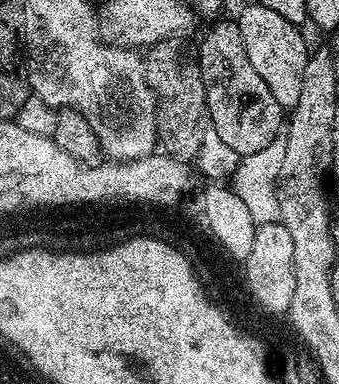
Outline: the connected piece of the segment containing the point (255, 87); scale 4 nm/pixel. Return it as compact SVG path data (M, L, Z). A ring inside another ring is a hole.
M219 19L217 22L214 22L214 23L219 22L219 24L214 24L214 25L211 26L210 33L208 33L207 36L204 37L203 40L202 40L202 45L200 45L199 47L197 46L196 55L197 55L198 64L201 68L201 70L202 70L202 80L203 80L203 84L204 84L204 90L206 91L206 111L208 113L209 127L214 128L216 130L216 134L220 134L220 142L225 142L225 144L228 145L228 147L230 147L231 150L236 150L236 154L239 156L239 158L241 158L241 157L246 156L246 155L254 154L258 150L263 150L266 146L268 146L268 144L270 142L272 142L272 140L274 138L276 138L278 132L283 131L283 128L284 128L284 110L280 106L280 102L276 102L276 98L272 98L272 90L268 86L268 82L264 82L264 78L260 78L260 74L256 74L256 69L252 67L252 61L250 61L250 59L248 59L248 50L244 50L244 38L240 38L240 26L233 19L222 20L222 21L221 20L222 19Z

